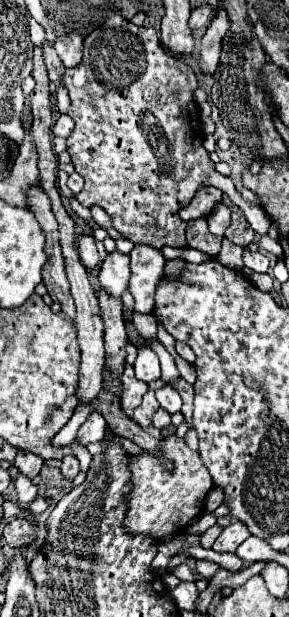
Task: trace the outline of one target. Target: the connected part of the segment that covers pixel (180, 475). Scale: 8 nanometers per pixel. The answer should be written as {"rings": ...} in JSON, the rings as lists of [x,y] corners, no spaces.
{"rings":[[[176,435],[162,439],[162,449],[166,449],[166,459],[174,463],[174,473],[166,471],[160,457],[152,457],[146,451],[142,455],[130,457],[130,471],[132,471],[132,483],[134,489],[130,493],[128,503],[128,515],[124,521],[124,527],[130,533],[146,533],[152,539],[162,539],[166,535],[181,533],[188,522],[204,509],[204,497],[214,487],[212,477],[204,463],[200,461],[200,455],[192,451],[184,439],[178,439]]]}

